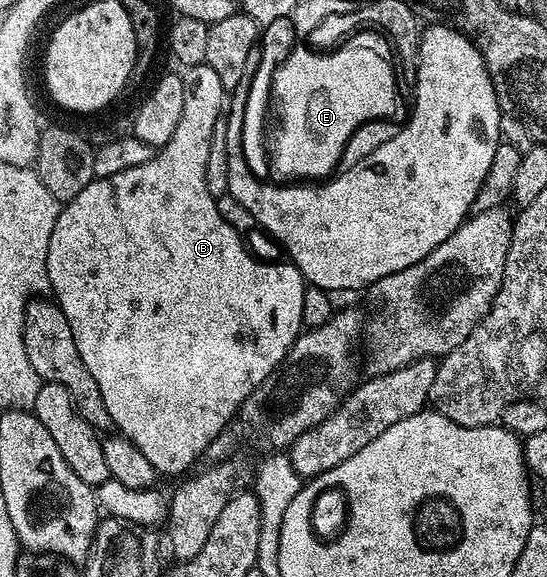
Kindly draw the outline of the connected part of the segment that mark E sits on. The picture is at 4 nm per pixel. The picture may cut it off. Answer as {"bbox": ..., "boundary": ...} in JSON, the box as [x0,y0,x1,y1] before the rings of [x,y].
{"bbox":[268,45,401,183],"boundary":[[[353,45],[350,49],[337,47],[332,51],[306,48],[295,48],[284,62],[278,64],[273,75],[272,100],[275,102],[275,115],[277,111],[277,138],[271,141],[268,176],[277,183],[328,178],[338,168],[337,160],[345,144],[352,139],[353,132],[368,121],[395,116],[401,105],[401,93],[390,58],[388,61],[383,54],[365,45]]]}

